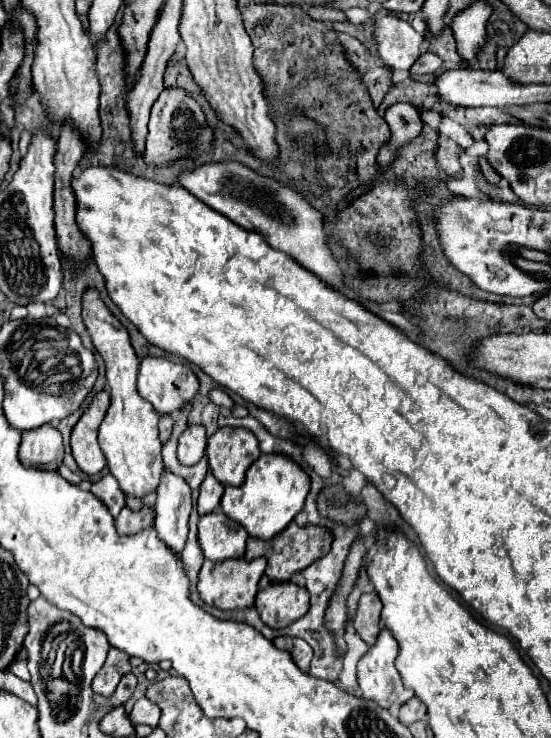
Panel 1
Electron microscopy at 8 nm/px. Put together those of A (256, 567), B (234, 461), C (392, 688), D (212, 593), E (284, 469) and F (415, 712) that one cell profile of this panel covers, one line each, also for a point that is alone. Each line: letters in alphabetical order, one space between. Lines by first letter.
A D
B
C
E
F

